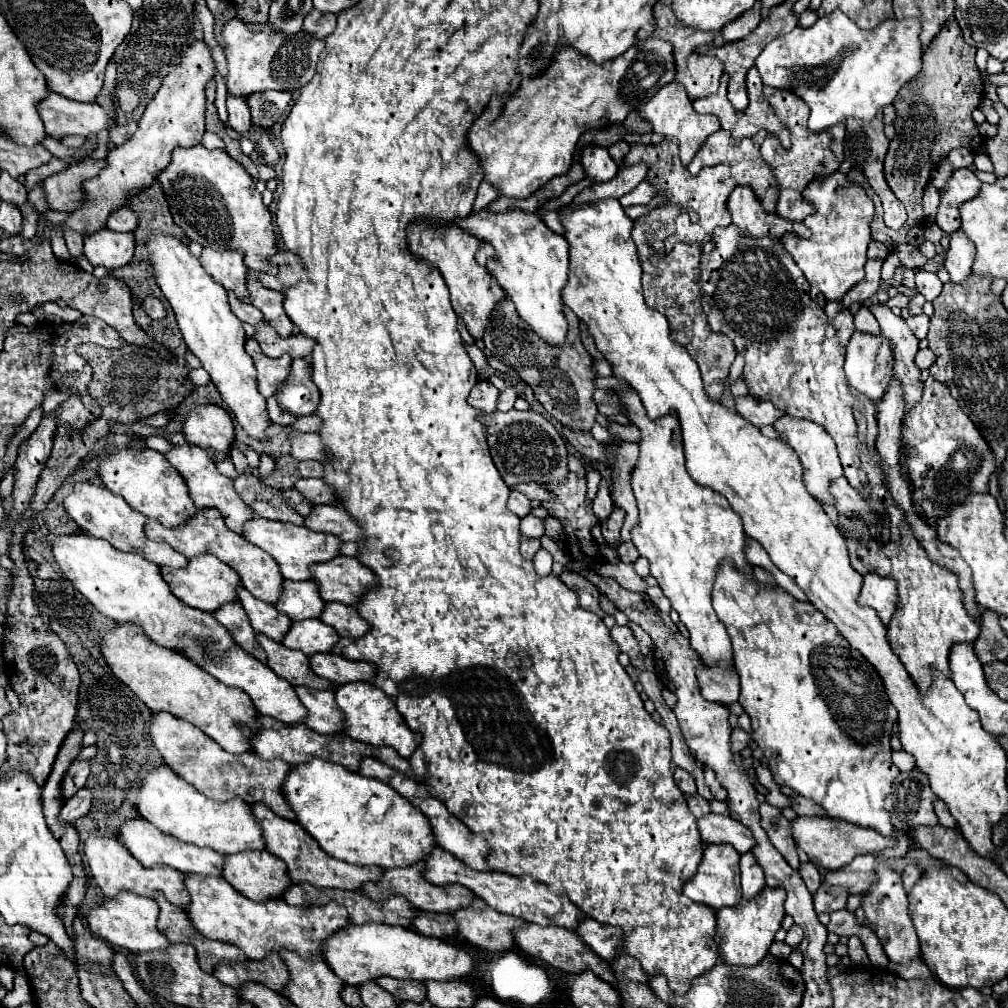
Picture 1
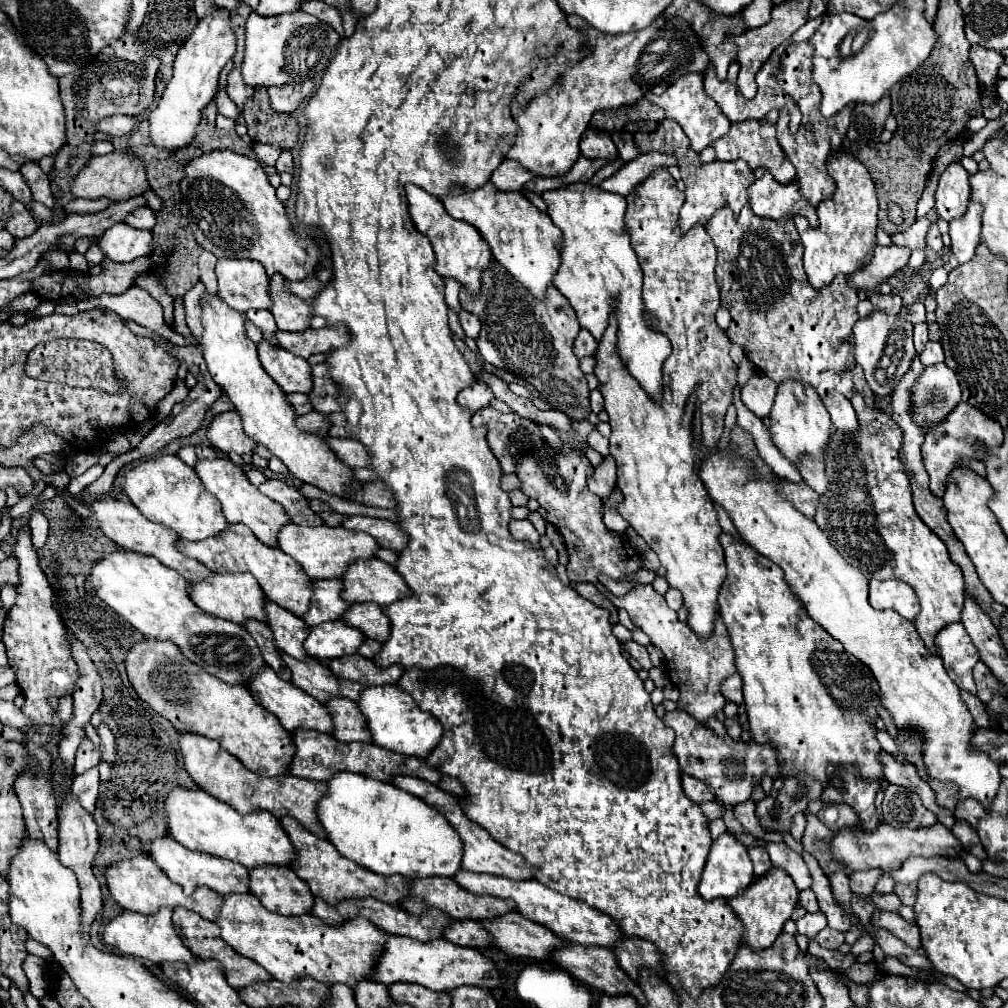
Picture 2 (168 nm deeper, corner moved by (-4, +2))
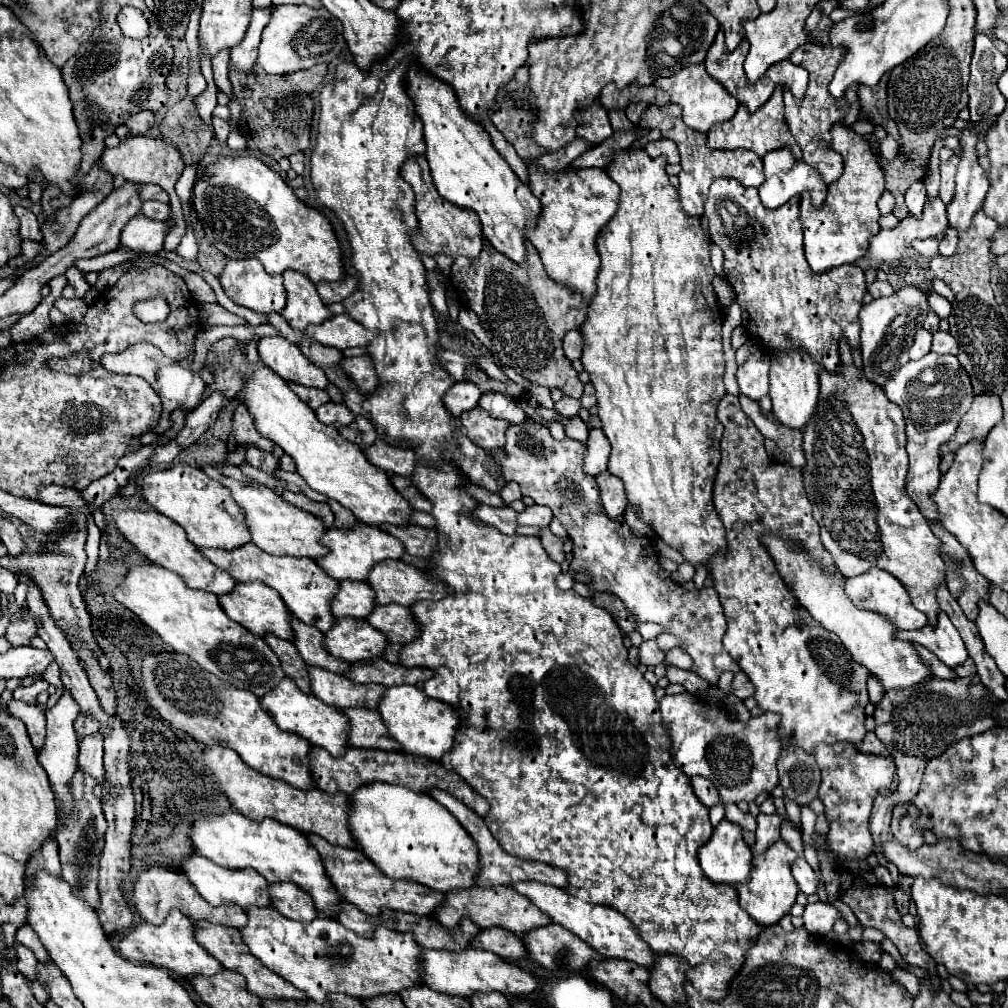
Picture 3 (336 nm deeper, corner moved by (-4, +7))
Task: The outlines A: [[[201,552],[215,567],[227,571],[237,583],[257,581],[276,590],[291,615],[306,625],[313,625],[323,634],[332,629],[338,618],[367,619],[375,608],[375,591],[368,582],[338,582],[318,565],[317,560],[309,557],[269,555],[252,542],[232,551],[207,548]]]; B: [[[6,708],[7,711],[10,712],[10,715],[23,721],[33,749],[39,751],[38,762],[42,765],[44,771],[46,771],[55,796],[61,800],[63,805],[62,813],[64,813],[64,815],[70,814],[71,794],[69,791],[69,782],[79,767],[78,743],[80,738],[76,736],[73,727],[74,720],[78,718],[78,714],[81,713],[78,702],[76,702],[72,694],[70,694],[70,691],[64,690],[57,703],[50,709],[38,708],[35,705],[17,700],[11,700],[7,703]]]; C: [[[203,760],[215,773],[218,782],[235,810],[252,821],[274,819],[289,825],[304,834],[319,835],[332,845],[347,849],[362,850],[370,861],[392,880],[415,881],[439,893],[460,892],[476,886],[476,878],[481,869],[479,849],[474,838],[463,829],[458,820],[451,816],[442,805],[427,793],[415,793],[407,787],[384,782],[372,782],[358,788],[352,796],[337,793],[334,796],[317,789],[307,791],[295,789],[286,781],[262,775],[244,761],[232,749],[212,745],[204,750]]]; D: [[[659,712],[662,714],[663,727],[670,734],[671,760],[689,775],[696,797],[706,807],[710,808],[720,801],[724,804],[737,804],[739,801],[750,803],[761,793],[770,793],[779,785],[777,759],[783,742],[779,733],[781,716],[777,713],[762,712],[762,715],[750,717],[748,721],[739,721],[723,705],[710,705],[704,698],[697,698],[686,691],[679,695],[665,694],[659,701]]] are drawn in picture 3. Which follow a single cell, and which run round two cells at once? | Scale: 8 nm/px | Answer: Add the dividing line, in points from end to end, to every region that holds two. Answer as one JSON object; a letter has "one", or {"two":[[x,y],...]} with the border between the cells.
{"A":{"two":[[339,582],[337,593],[330,604],[331,613],[337,619]]},"B":{"two":[[44,709],[45,736],[39,752]]},"C":{"two":[[350,796],[351,807],[348,814],[348,825],[353,839],[361,849]]},"D":{"two":[[690,777],[694,775],[705,776],[712,783],[721,800]]}}

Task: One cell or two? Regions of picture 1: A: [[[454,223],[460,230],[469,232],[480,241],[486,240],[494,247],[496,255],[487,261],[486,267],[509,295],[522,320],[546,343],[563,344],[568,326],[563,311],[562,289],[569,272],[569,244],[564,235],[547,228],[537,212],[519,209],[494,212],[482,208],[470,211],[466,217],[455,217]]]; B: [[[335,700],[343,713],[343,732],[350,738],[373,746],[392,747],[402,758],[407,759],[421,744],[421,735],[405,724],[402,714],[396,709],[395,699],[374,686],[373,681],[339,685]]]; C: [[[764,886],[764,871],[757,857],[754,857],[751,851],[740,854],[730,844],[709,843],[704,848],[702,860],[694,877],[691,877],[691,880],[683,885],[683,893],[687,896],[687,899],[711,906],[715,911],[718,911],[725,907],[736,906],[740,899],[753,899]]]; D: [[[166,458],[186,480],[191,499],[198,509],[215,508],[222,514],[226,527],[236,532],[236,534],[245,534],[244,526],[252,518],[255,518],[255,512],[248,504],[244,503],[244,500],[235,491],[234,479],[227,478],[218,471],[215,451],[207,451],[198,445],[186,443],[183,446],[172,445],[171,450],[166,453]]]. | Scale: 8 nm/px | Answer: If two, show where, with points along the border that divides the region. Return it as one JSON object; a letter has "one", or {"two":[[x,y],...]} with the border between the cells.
{"A":"one","B":"one","C":{"two":[[741,854],[738,866],[740,889],[743,898]]},"D":"one"}

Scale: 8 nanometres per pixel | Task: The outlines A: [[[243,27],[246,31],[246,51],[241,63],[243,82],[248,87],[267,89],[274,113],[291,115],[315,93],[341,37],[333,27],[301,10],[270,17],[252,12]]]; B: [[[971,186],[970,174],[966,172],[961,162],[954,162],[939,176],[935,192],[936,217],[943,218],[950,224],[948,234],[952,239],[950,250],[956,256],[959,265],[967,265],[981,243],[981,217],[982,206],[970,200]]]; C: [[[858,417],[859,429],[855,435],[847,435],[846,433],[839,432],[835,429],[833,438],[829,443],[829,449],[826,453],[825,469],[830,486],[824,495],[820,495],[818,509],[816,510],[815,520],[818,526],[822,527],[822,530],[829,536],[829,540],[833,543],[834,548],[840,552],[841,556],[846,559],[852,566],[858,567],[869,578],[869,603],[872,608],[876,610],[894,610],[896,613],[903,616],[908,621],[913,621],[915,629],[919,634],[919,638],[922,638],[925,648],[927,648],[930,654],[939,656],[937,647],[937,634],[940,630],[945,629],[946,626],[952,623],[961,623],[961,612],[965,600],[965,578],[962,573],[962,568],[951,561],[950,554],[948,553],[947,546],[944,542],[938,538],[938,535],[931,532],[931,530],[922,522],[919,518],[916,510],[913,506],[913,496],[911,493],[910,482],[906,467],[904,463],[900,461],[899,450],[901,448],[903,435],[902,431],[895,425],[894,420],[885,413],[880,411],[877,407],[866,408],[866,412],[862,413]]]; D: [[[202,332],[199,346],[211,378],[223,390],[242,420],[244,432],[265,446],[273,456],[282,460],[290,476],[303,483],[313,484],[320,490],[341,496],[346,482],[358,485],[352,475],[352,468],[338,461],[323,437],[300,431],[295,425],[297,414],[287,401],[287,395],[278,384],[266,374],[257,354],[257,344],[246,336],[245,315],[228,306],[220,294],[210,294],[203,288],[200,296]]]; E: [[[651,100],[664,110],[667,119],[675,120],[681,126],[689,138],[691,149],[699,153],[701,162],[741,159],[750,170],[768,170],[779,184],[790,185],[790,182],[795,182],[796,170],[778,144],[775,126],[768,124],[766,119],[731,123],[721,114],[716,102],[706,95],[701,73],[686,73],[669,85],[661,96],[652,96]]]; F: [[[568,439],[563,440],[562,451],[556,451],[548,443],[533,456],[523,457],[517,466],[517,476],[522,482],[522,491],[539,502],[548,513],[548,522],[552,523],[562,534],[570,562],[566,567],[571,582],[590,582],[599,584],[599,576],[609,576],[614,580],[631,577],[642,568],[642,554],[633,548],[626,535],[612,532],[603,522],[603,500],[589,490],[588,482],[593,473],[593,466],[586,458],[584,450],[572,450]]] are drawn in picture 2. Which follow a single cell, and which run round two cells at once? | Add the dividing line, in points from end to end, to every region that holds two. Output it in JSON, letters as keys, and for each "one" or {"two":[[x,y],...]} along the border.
{"A":{"two":[[316,85],[307,79],[301,82],[286,83],[278,86],[273,85],[267,89]]},"B":{"two":[[971,201],[967,205],[966,211],[960,217],[948,222]]},"C":{"two":[[869,579],[896,578],[905,581],[913,590],[918,601],[918,612],[914,620]]},"D":"one","E":{"two":[[731,123],[726,133],[707,145],[699,153]]},"F":"one"}

